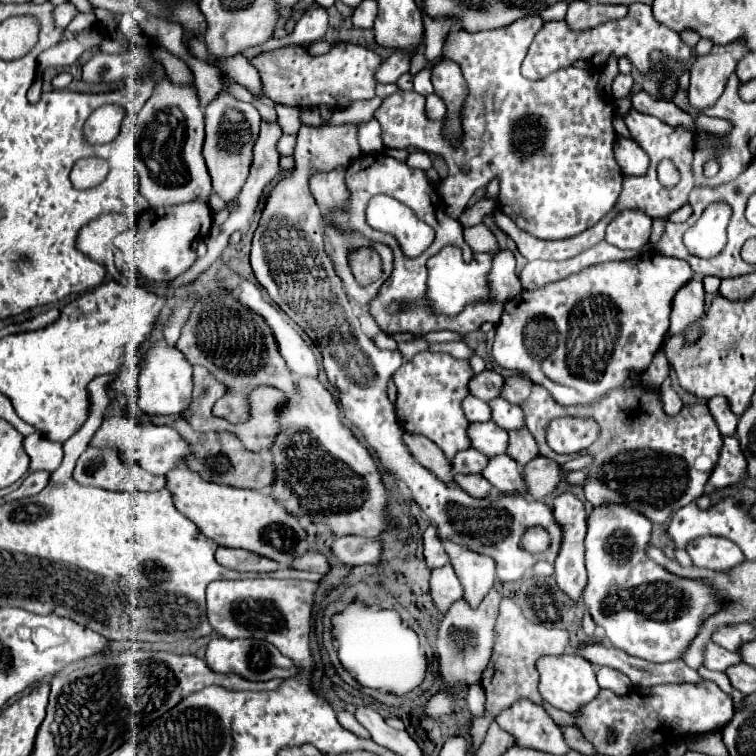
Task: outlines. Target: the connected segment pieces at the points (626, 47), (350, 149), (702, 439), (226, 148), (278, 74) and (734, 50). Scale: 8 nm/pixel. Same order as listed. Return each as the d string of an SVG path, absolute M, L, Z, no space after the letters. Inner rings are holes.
M632 3L630 11L624 19L620 21L610 21L606 25L600 25L596 29L590 31L582 31L582 33L574 33L566 27L564 21L546 21L542 25L542 29L536 33L528 55L522 63L522 75L528 79L542 79L548 77L550 73L562 69L562 67L584 67L588 65L594 57L596 57L596 67L604 67L610 59L610 55L614 55L616 59L630 59L630 63L642 73L648 75L654 71L654 63L650 59L650 53L658 49L664 53L664 57L678 61L680 65L686 65L688 59L692 57L692 51L688 45L684 45L680 41L680 35L672 29L668 29L666 25L658 23L652 17L652 9L650 5L644 3Z
M306 125L300 127L300 131L296 135L296 147L294 147L296 169L292 171L290 177L280 179L278 185L268 195L266 207L262 211L262 217L260 217L260 225L258 225L258 229L254 233L254 239L252 239L250 263L252 263L254 275L256 275L258 283L268 291L270 299L276 305L280 305L282 311L292 321L296 321L306 331L306 335L314 341L314 345L318 347L318 351L322 355L324 373L326 373L328 381L332 383L332 387L336 387L338 401L340 401L340 405L344 409L344 419L348 423L352 423L360 431L364 441L376 451L376 457L378 457L382 469L388 475L392 475L396 481L400 481L402 485L406 485L410 489L412 501L420 505L424 515L438 529L438 537L442 541L456 541L456 545L464 545L466 549L472 549L474 553L492 557L496 561L498 581L502 581L502 583L518 581L518 579L524 577L526 571L530 571L534 567L534 563L538 563L538 561L554 563L556 553L560 551L562 529L560 529L560 525L556 525L556 519L552 517L552 507L542 503L542 501L528 499L526 495L500 495L498 499L490 499L490 497L476 499L476 497L464 493L464 489L460 489L458 485L444 485L444 481L440 481L432 471L422 467L410 455L410 451L406 449L406 445L400 439L402 427L400 427L400 421L398 421L398 417L394 413L394 405L386 397L386 385L388 385L392 373L402 365L402 357L400 357L398 351L382 351L360 329L360 321L358 321L358 317L354 317L352 307L350 307L350 303L346 299L346 293L342 291L342 281L334 273L332 261L324 253L322 231L320 231L322 215L320 215L316 199L312 197L310 189L308 189L308 177L314 171L326 171L326 169L334 169L334 167L348 167L358 157L360 157L360 147L356 143L356 127L354 125L320 127L320 129L306 127ZM526 525L542 525L542 527L548 529L548 533L552 537L552 547L546 553L526 553L526 551L522 551L518 547Z
M532 383L530 397L520 405L526 417L526 427L534 435L540 455L556 459L556 453L546 447L542 433L546 425L560 415L594 417L600 425L600 437L584 453L592 455L588 477L582 485L586 499L596 505L628 505L644 513L652 523L664 523L676 509L692 503L704 493L704 485L716 467L722 435L706 407L694 403L682 407L674 417L664 415L660 389L642 385L620 387L606 393L596 405L564 407L556 405L554 397L542 387Z
M222 93L206 107L204 121L206 121L204 161L212 177L212 189L226 203L230 203L238 197L244 181L248 179L250 165L252 165L252 147L256 143L262 119L252 103L242 103L230 97L228 93Z
M334 41L332 49L324 55L308 55L300 45L280 47L250 59L262 79L262 89L274 103L308 109L328 105L332 109L344 109L358 99L374 97L374 71L380 67L382 57L372 49L354 45L348 41Z
M730 43L724 47L712 47L710 55L706 57L696 57L690 67L690 105L700 111L712 107L722 95L730 73L736 69L736 63L746 53L746 45Z

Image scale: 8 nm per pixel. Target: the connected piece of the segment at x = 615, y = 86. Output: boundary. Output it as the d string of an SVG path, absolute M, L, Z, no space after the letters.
M618 75L612 83L612 97L616 97L616 99L618 97L628 97L630 91L632 91L632 85L634 85L632 75Z

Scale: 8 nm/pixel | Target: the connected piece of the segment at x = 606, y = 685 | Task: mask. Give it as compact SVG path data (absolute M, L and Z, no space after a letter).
M602 666L596 669L596 677L602 689L610 689L618 695L626 695L628 689L632 689L632 683L628 677L624 677L624 673L616 673L616 669L608 669Z

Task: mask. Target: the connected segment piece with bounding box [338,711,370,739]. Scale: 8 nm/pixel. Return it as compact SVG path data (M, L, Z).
M340 711L338 713L338 723L344 727L344 729L348 729L348 731L352 731L354 735L358 735L358 737L364 737L364 739L368 739L370 737L370 733L354 719L354 715L352 713L346 713L346 711Z

